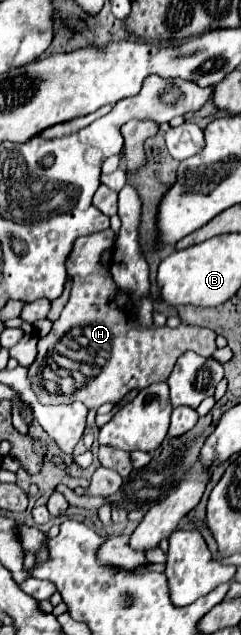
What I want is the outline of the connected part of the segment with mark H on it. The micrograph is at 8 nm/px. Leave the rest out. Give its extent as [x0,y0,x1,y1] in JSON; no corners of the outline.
[29,228,217,410]

